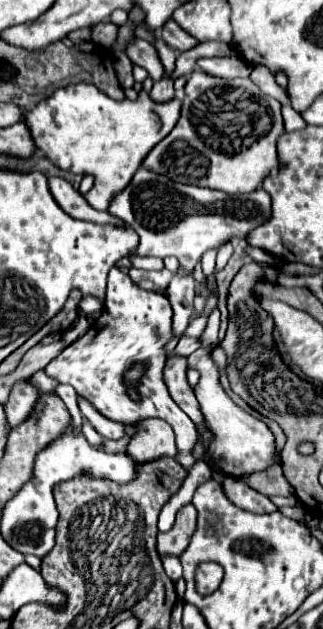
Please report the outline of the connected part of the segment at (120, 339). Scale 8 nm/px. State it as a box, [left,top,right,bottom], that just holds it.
[45,268,197,470]

